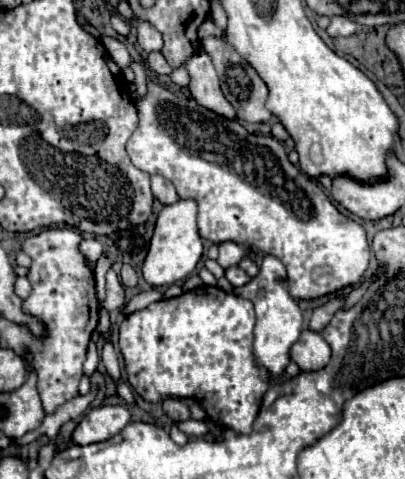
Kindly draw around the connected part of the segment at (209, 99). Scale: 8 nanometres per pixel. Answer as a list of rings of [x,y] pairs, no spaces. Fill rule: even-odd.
[[[202,50],[196,52],[190,58],[190,62],[184,64],[184,68],[192,76],[192,82],[188,86],[192,98],[200,106],[204,106],[204,108],[208,108],[208,110],[212,110],[212,112],[216,112],[216,114],[220,114],[224,118],[234,120],[236,118],[236,110],[232,108],[232,104],[228,104],[228,100],[220,92],[218,74],[216,74],[216,70],[214,70],[208,54],[202,52]]]

